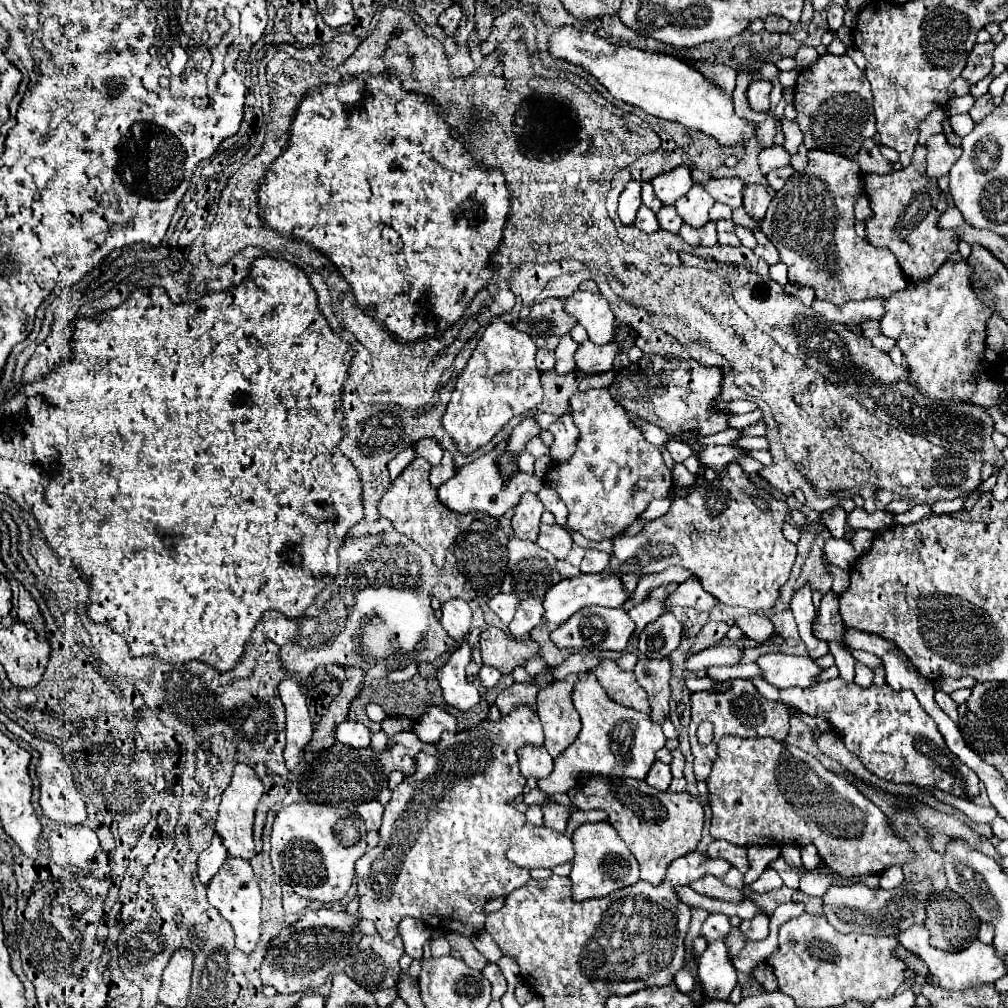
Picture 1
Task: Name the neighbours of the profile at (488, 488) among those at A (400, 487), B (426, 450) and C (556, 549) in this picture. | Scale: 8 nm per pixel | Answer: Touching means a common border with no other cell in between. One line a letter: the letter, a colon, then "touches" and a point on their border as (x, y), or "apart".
A: touches (460, 512)
B: apart
C: apart

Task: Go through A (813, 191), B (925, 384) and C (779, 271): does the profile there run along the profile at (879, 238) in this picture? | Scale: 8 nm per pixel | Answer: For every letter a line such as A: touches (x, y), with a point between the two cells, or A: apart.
A: touches (893, 254)
B: touches (930, 276)
C: apart

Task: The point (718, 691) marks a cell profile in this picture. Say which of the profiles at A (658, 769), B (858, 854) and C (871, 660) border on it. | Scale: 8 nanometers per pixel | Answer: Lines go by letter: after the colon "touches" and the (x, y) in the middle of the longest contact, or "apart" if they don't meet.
A: apart
B: touches (742, 737)
C: apart

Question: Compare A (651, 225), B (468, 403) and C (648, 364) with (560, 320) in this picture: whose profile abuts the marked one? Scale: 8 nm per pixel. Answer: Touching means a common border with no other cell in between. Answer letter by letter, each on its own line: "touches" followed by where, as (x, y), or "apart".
A: apart
B: touches (527, 334)
C: apart

